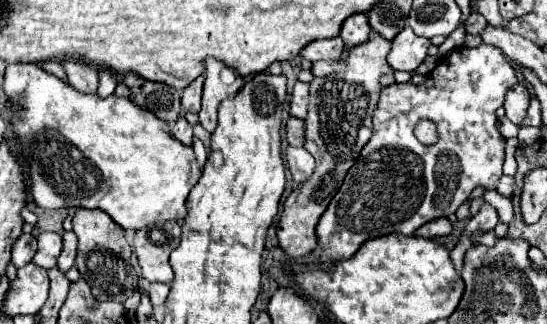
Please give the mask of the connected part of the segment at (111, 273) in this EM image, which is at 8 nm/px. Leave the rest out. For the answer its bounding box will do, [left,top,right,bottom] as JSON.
[72,209,140,303]

